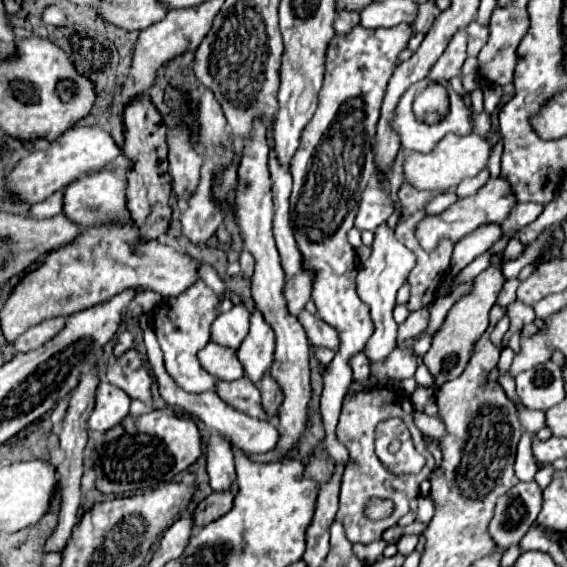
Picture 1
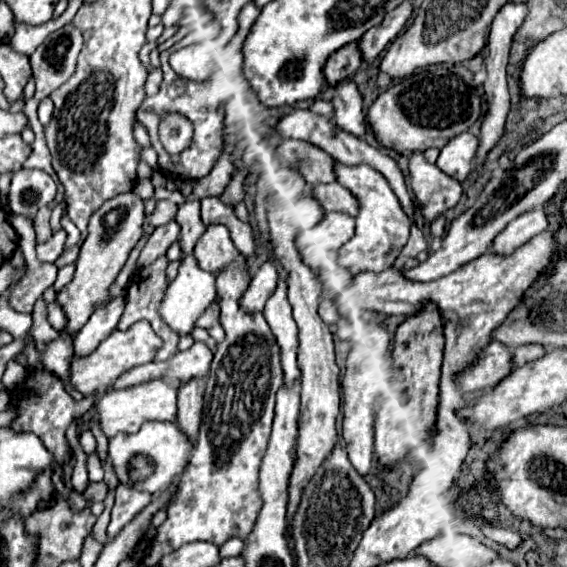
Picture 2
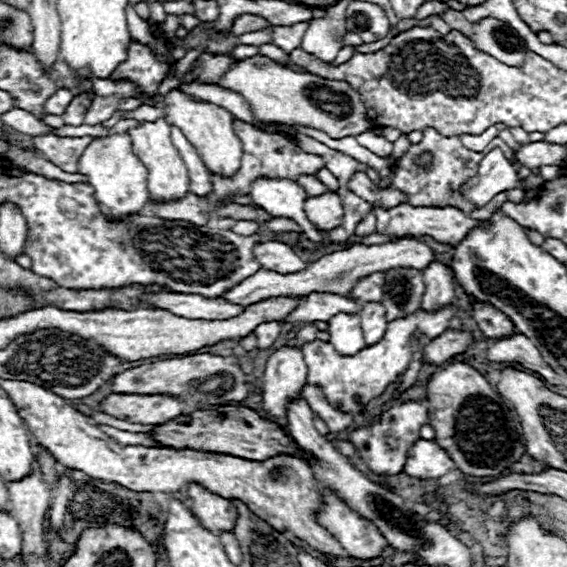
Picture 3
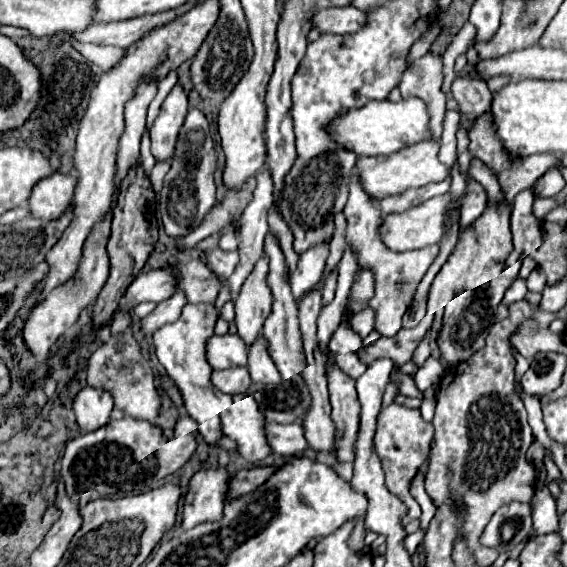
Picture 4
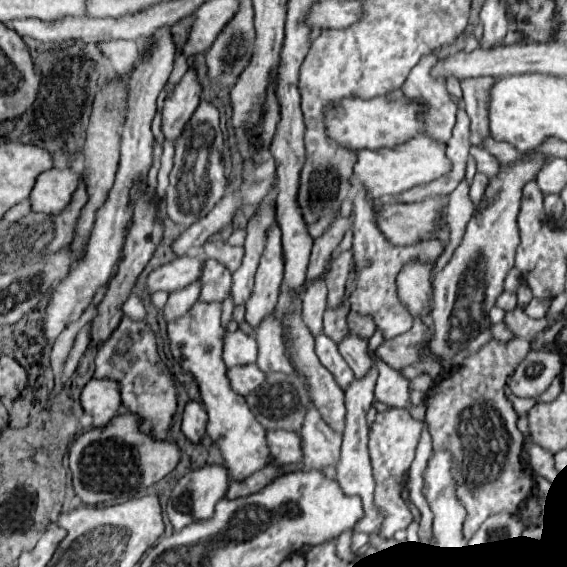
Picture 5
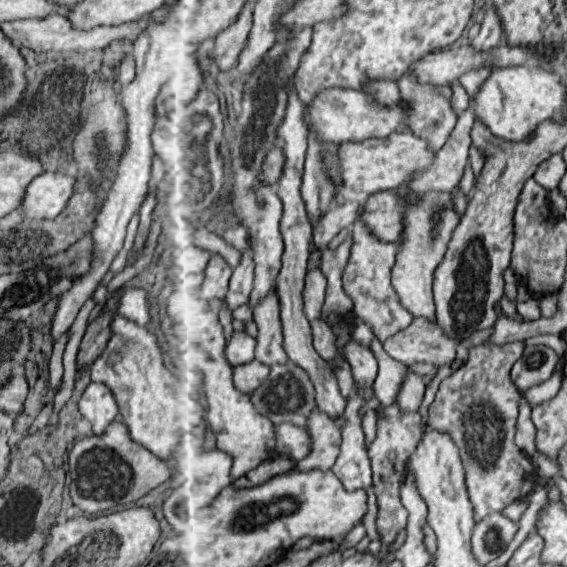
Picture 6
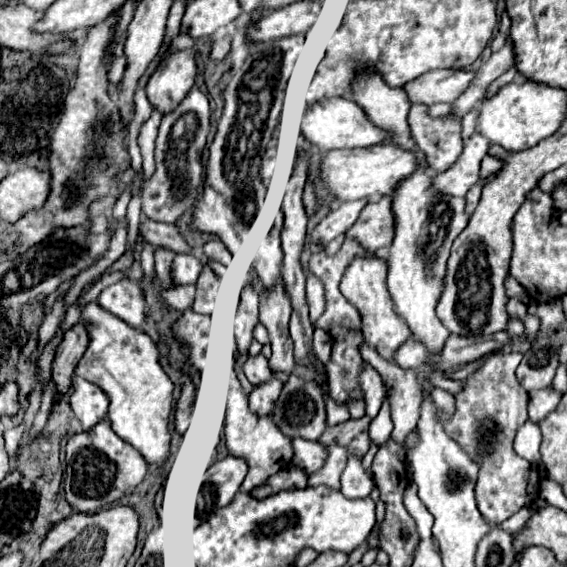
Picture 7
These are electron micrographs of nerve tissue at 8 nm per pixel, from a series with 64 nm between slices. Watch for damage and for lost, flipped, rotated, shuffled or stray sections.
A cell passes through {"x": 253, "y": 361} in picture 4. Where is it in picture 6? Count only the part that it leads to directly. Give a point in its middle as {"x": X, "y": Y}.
{"x": 267, "y": 315}

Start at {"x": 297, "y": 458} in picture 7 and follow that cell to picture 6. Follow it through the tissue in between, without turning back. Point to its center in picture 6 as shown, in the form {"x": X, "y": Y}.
{"x": 295, "y": 442}

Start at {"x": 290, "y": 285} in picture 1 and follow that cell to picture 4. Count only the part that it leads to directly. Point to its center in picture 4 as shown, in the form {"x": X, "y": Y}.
{"x": 310, "y": 270}

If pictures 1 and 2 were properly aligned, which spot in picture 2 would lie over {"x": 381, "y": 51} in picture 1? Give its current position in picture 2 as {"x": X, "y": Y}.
{"x": 190, "y": 521}

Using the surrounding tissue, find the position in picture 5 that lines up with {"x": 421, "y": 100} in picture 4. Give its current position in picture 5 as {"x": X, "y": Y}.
{"x": 431, "y": 94}

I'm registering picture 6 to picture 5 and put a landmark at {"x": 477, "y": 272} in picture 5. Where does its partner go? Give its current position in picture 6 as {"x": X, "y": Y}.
{"x": 477, "y": 266}

